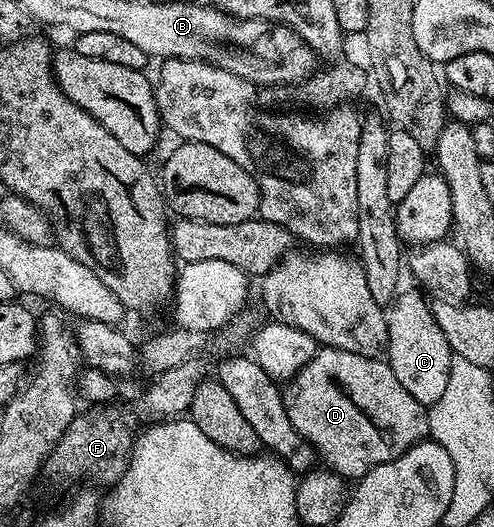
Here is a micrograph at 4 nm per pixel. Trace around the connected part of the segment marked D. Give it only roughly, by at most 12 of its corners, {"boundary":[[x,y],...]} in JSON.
{"boundary":[[319,349],[288,420],[347,480],[430,432],[389,362]]}

